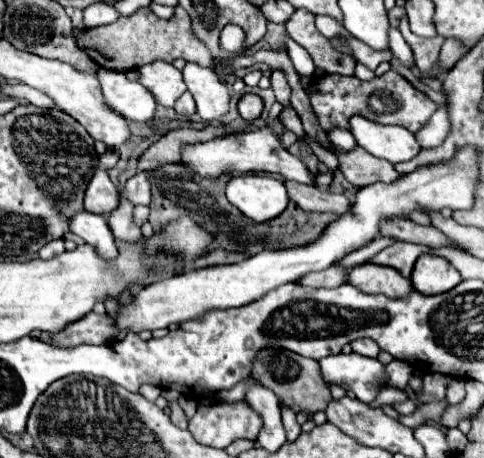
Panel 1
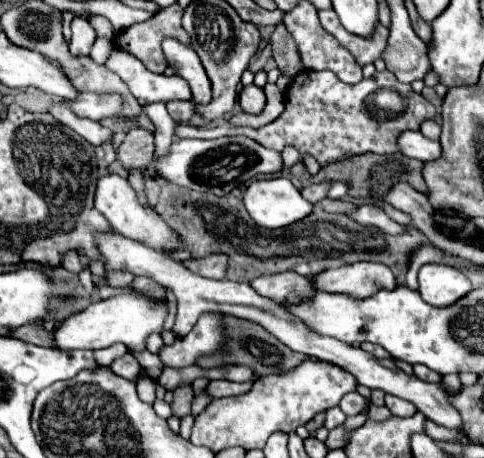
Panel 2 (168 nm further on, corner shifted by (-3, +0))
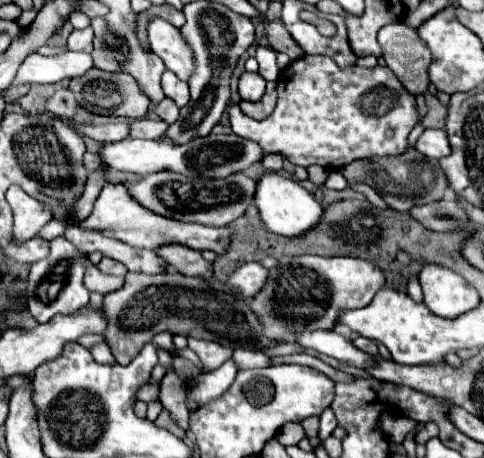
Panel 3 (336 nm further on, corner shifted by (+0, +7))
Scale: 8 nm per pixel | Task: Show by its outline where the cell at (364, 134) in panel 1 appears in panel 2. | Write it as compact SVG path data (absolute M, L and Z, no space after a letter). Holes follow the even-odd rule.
M412 130L400 134L398 146L400 146L400 152L404 156L424 160L424 162L432 162L432 160L440 158L440 154L442 154L440 140L424 138L420 132L412 132Z

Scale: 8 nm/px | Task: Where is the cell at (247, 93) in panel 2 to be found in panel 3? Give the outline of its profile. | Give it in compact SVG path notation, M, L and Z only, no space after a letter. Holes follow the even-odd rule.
M245 71L239 77L239 95L245 101L259 101L265 93L265 79L259 73Z

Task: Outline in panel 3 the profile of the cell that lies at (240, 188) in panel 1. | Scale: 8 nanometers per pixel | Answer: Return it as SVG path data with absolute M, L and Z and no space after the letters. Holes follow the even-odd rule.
M263 173L257 179L257 189L255 189L253 201L259 209L263 223L267 225L267 229L277 235L283 235L283 237L295 237L295 235L305 233L321 219L321 213L323 213L323 207L315 201L315 197L305 187L301 187L295 179L283 177L279 173Z

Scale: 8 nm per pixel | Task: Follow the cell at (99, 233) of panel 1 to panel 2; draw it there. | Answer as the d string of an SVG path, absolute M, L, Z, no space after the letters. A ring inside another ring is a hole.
M96 232L96 244L100 248L100 252L106 258L106 270L110 268L122 268L122 270L130 270L132 274L142 274L148 276L152 280L156 280L160 286L164 286L166 290L170 290L176 300L178 300L178 314L176 314L176 324L174 324L174 334L178 338L186 336L200 314L204 312L222 312L222 314L232 314L236 318L244 318L250 322L260 324L264 330L268 330L274 338L278 338L282 344L286 344L290 350L294 352L302 352L306 356L316 356L322 362L334 364L346 372L350 372L358 384L368 386L370 390L380 388L386 394L394 394L398 398L404 398L408 402L412 402L418 412L422 412L428 420L450 428L450 430L458 430L464 432L462 426L462 418L456 412L456 408L452 408L452 404L448 404L446 392L442 388L438 388L438 384L432 382L424 382L416 376L408 376L404 374L392 360L376 360L372 354L364 352L362 348L356 348L352 344L340 342L336 338L330 336L320 336L318 332L314 332L308 324L304 324L300 318L296 318L286 306L276 304L268 298L262 298L250 284L244 282L232 282L232 280L212 280L212 278L204 278L198 276L194 272L190 272L188 268L184 268L184 264L172 260L168 254L164 252L156 252L152 248L146 248L144 244L136 244L134 240L124 240L124 236L118 236L116 232Z

